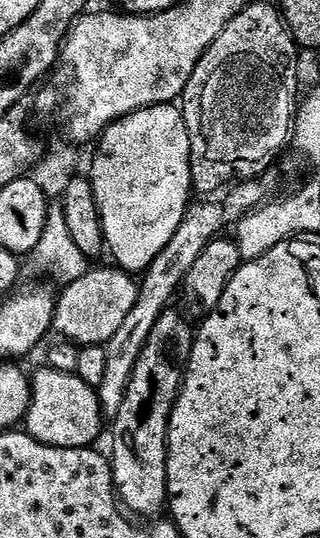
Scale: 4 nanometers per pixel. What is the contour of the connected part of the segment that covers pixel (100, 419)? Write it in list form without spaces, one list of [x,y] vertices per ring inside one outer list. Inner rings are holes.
[[[44,366],[31,381],[32,404],[29,406],[26,431],[35,440],[55,448],[86,448],[95,445],[100,427],[106,422],[97,389],[77,374],[59,372]]]

